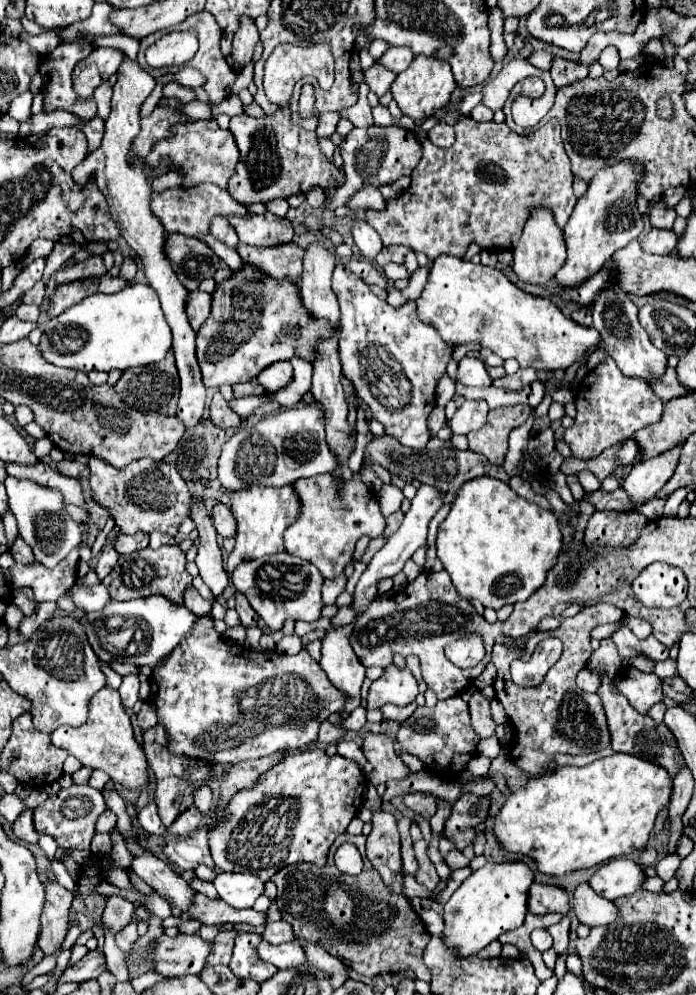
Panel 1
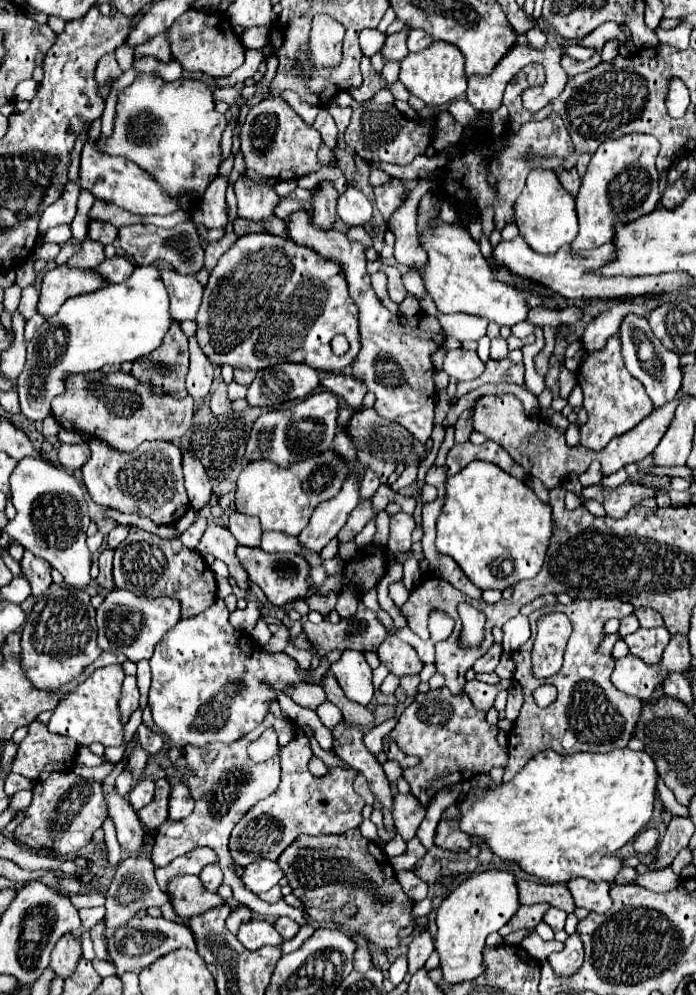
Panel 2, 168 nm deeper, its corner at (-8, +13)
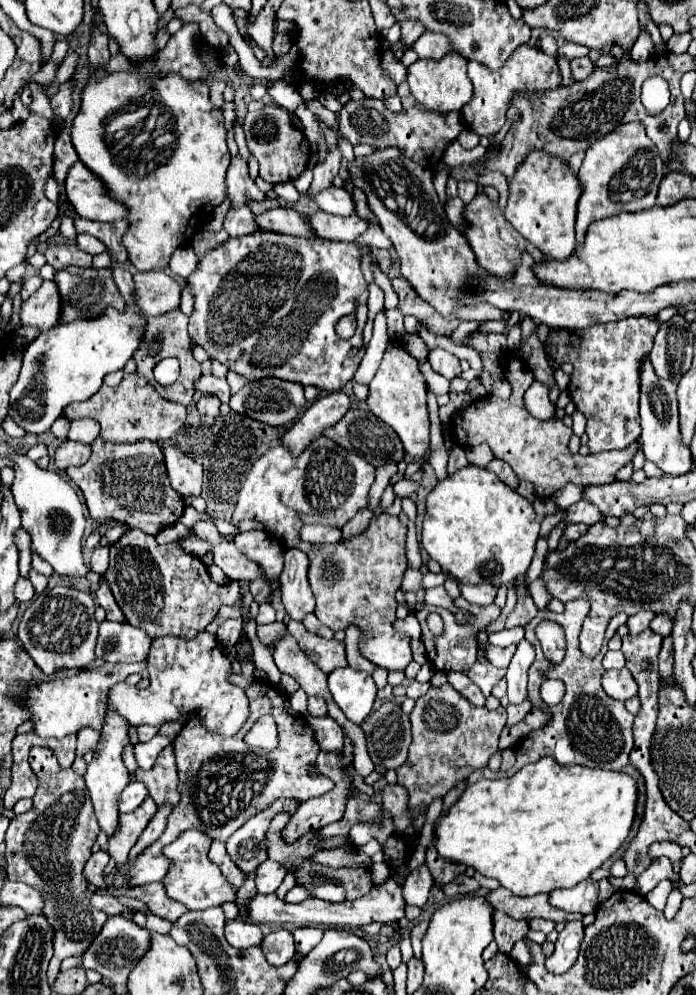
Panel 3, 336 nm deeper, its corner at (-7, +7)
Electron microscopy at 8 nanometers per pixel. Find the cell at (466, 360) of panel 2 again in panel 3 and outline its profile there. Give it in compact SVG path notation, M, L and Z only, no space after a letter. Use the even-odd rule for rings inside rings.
M431 349L427 359L429 359L433 371L439 373L439 375L443 373L443 377L447 377L447 379L455 379L461 373L459 359L445 349Z

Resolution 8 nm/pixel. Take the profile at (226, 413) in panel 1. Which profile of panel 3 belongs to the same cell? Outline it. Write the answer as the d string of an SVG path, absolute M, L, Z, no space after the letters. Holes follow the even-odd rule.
M203 395L203 397L199 397L199 401L197 401L197 411L199 411L201 415L211 415L211 417L215 417L215 415L219 415L219 405L221 405L221 401L219 401L215 395Z

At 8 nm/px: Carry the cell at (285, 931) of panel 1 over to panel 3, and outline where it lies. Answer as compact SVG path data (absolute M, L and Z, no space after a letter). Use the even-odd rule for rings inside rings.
M279 929L279 931L273 931L273 933L265 935L263 943L261 943L261 951L263 951L267 963L271 963L275 967L285 965L295 955L293 933L285 931L285 929Z

